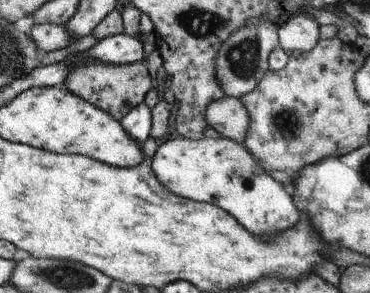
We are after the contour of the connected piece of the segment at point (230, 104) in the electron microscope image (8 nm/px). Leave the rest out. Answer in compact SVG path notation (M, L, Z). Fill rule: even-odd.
M223 97L207 106L206 119L220 135L244 144L250 116L241 99Z

